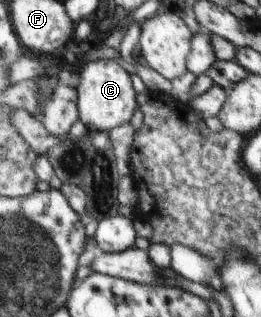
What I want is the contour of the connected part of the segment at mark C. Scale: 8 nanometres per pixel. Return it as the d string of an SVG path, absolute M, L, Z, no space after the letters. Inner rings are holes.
M112 59L88 61L80 72L77 90L79 119L89 132L108 133L123 124L130 123L137 107L137 94L134 91L130 74Z

